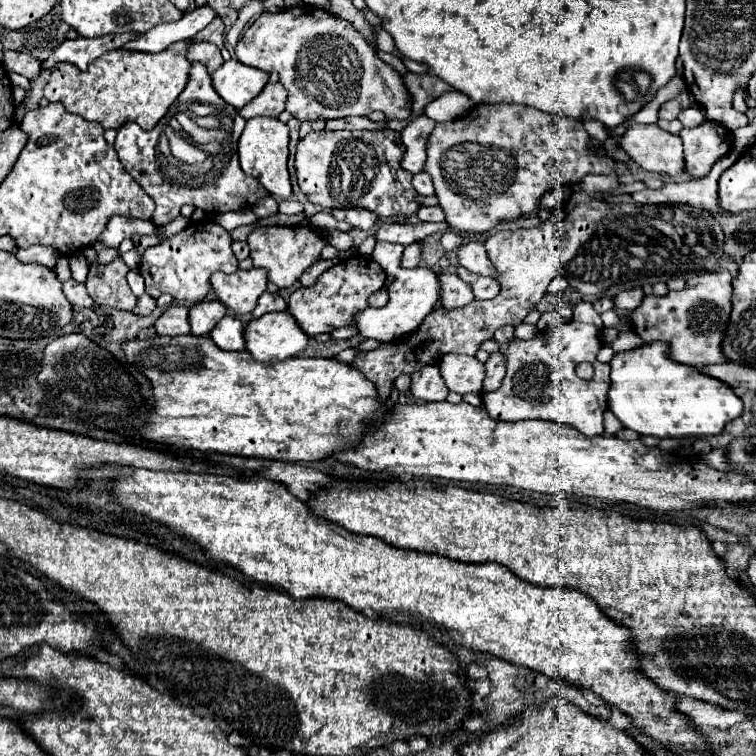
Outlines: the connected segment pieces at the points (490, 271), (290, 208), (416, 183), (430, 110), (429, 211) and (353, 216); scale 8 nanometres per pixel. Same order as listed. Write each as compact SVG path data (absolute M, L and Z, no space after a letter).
M471 241L471 243L465 243L459 247L457 251L457 257L459 257L459 263L477 273L477 275L483 275L483 277L491 277L491 279L499 279L499 273L495 271L495 265L491 265L491 259L487 257L487 251L483 249L483 243L479 241Z
M285 199L279 203L279 213L285 213L285 215L295 215L295 213L301 213L303 211L303 205L299 201L293 201L293 199Z
M421 171L413 177L413 187L417 189L419 195L435 195L435 187L433 187L433 179L429 173Z
M447 91L427 105L427 117L433 121L455 121L473 107L473 101L461 91Z
M421 207L417 211L417 217L419 217L419 221L433 221L433 223L445 221L445 213L439 207Z
M335 209L331 213L335 215L335 219L347 221L353 229L371 229L377 221L375 213L371 213L367 209Z

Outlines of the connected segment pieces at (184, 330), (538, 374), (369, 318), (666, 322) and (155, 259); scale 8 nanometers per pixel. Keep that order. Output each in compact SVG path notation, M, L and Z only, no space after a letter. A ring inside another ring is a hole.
M183 305L169 307L155 323L157 335L169 335L169 337L179 337L191 333L189 327L189 309Z
M567 321L567 323L561 323L559 327L535 333L535 337L529 341L515 339L507 347L501 347L501 353L507 357L507 375L497 391L483 393L483 405L487 413L493 419L501 419L501 421L523 421L523 419L557 421L557 423L575 427L585 437L601 435L603 433L603 413L607 411L607 393L611 389L609 365L603 365L597 361L597 351L601 347L603 347L601 329L589 323L581 323L581 321ZM581 361L589 361L593 365L595 369L593 379L585 381L577 377L575 369Z
M377 243L373 251L373 259L389 273L393 275L393 283L389 285L389 303L381 309L367 307L355 317L355 325L361 331L363 337L367 339L377 339L377 341L393 341L399 339L411 331L415 331L421 321L435 309L435 305L441 301L441 283L439 275L429 269L429 267L415 267L415 269L405 269L401 267L401 253L403 247L395 243Z
M719 269L715 273L689 279L683 291L669 291L665 297L643 297L641 305L631 315L635 333L643 341L669 341L673 347L671 357L691 367L729 363L727 357L723 357L723 333L731 319L731 281L733 277L729 271Z
M197 221L187 225L177 235L165 239L163 243L149 247L141 255L139 273L145 279L145 289L151 297L161 297L163 293L169 293L177 301L191 301L199 303L207 297L211 285L209 277L215 271L233 273L237 271L237 259L231 251L231 237L229 233L217 225L215 221Z

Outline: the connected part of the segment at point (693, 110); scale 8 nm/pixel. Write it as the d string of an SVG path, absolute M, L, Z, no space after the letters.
M695 105L695 107L689 107L689 109L681 111L677 119L683 123L683 127L695 127L695 125L701 125L701 121L705 121L707 117L703 113L703 107Z

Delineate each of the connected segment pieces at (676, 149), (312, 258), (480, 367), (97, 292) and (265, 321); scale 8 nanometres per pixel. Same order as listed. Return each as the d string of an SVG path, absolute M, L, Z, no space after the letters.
M631 125L621 137L621 147L645 171L677 177L685 169L679 135L671 135L659 125Z
M297 225L297 227L257 227L249 237L247 243L251 247L251 259L253 267L263 267L269 273L269 281L275 283L279 289L289 289L293 287L299 277L319 261L321 249L327 245L327 239L323 233L317 229L311 229L307 225Z
M443 355L439 361L439 369L449 391L465 395L473 391L479 393L483 389L485 365L477 357Z
M117 257L113 263L107 263L107 265L91 265L85 285L87 285L87 291L95 299L97 305L115 307L115 309L123 309L123 311L133 311L135 309L137 297L131 293L131 289L127 285L127 279L125 279L127 271L129 271L129 267L123 263L121 257Z
M267 313L245 327L247 351L255 361L275 363L295 357L307 349L309 337L299 329L291 313Z

